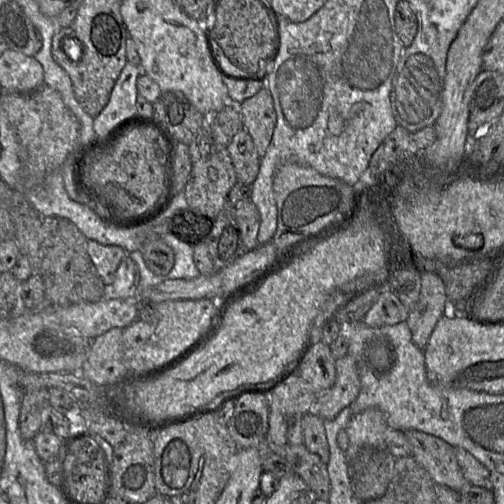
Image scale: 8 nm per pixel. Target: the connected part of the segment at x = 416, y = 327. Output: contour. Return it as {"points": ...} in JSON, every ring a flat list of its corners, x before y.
{"points":[[421,271,419,299,406,321,417,347,426,347,437,323,447,312,448,299,443,280,434,272]]}

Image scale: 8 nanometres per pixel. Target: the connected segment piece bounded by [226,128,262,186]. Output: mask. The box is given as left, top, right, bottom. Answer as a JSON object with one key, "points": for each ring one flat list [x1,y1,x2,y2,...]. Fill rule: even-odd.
{"points":[[242,128,226,147,237,181,252,186,255,181,262,158,258,156,253,140,245,128]]}

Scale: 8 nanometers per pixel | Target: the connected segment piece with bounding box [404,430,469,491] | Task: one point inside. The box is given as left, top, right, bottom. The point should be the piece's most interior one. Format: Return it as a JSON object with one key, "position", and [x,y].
{"position":[438,457]}

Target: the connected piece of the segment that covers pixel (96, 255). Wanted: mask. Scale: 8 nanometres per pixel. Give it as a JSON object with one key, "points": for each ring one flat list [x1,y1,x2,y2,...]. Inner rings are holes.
{"points":[[87,240,87,252,105,286,109,287,114,281,120,262,128,255,116,245,104,245,94,240]]}

